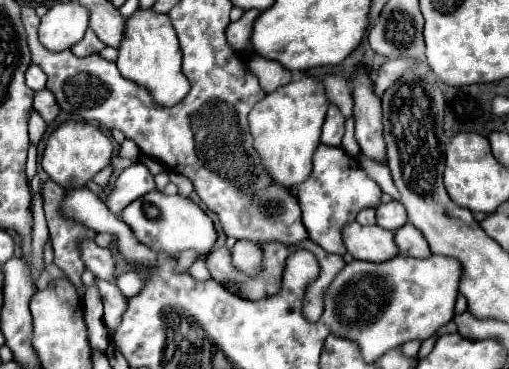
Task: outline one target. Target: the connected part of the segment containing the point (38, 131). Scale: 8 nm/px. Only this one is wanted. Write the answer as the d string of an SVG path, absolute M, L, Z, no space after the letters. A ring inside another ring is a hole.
M32 110L32 114L30 114L30 122L28 122L28 132L30 132L30 142L32 142L34 146L40 144L42 136L44 136L44 130L46 130L44 120Z

